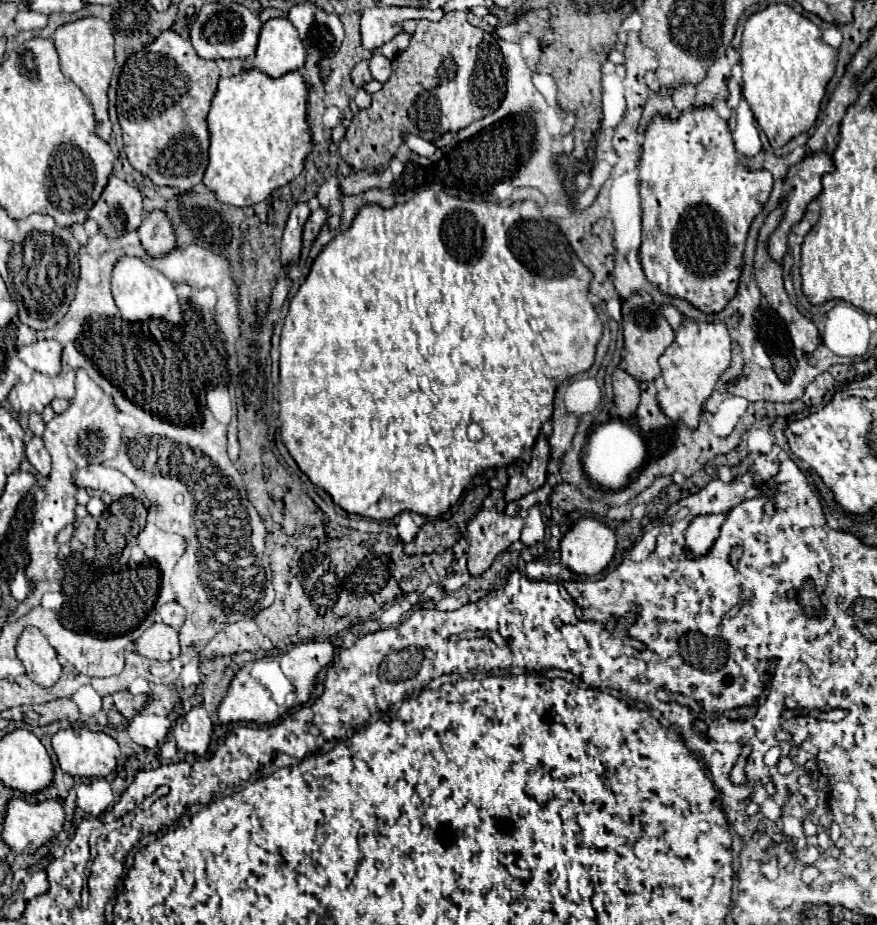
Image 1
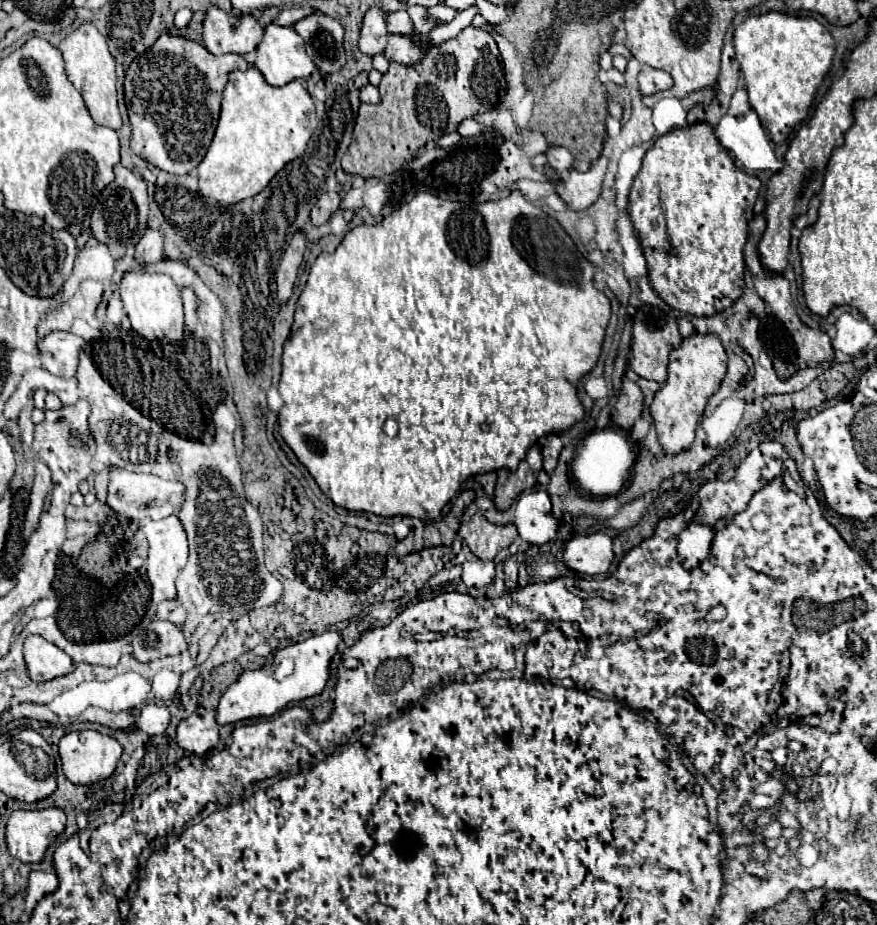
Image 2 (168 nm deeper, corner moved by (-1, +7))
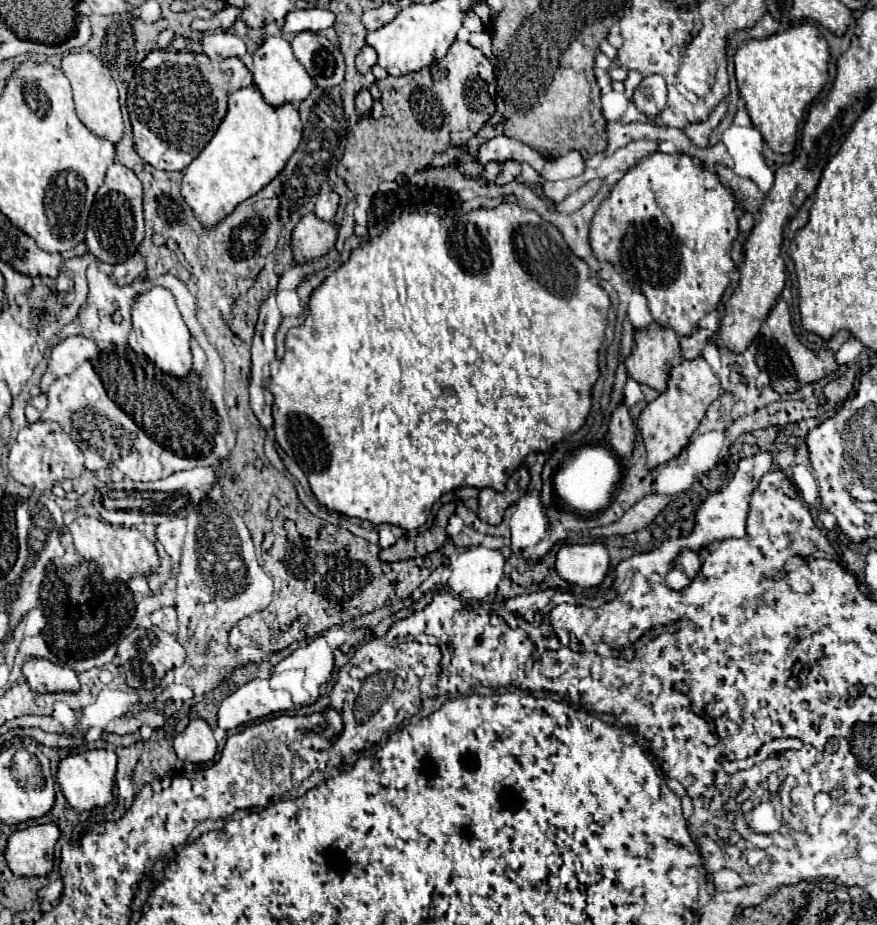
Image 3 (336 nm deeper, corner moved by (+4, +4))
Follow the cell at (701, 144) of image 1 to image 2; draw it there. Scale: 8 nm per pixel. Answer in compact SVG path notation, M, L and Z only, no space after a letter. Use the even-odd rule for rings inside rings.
M707 123L661 135L633 179L627 213L647 259L653 291L681 313L709 317L743 293L743 245L761 181L737 169ZM661 213L667 227L661 227Z

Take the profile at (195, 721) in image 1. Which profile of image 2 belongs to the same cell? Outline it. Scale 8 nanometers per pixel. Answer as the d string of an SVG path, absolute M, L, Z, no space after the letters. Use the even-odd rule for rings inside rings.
M197 707L197 711L177 725L177 745L189 753L205 755L219 743L219 725L215 711Z

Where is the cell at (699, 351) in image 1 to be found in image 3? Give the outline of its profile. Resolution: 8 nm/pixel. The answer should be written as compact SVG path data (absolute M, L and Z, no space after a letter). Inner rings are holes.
M702 356L694 360L682 360L680 366L670 370L668 388L656 400L646 404L636 422L648 452L650 470L676 458L682 452L682 448L688 444L690 436L698 428L700 420L704 418L706 408L718 398L718 394L720 394L720 380Z

